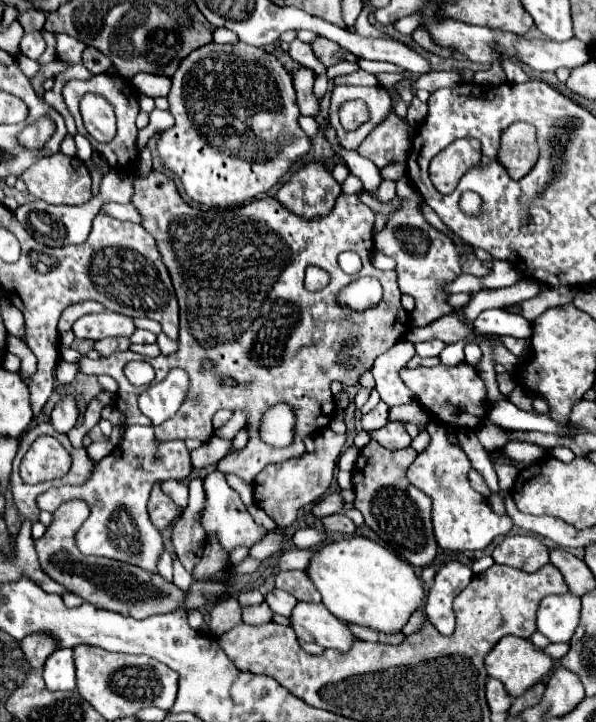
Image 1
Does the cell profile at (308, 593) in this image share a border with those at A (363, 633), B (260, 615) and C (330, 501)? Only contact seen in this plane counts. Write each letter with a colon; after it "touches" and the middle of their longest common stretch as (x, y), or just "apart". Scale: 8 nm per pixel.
A: apart
B: apart
C: apart

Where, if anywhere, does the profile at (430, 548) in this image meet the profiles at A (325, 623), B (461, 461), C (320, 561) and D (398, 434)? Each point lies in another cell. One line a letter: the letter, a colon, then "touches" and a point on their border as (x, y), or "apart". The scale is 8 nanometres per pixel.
A: apart
B: touches (428, 496)
C: touches (408, 562)
D: touches (386, 446)

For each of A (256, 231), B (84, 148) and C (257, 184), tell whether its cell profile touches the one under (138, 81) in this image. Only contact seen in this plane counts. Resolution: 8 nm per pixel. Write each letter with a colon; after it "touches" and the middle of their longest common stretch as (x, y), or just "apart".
A: touches (134, 87)
B: apart
C: touches (170, 87)

